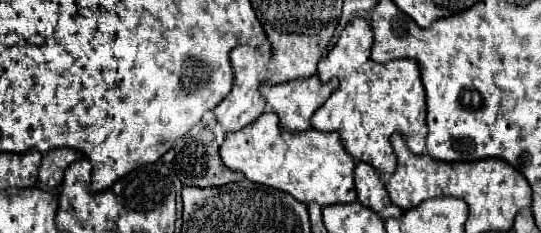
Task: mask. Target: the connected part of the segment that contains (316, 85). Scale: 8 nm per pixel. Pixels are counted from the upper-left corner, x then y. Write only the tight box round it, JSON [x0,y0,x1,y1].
[260,76,332,132]

